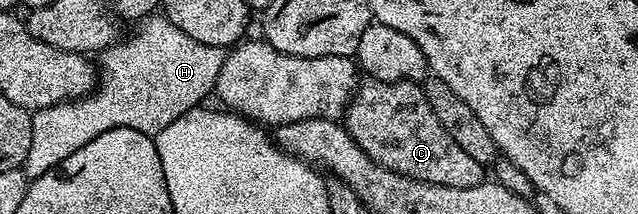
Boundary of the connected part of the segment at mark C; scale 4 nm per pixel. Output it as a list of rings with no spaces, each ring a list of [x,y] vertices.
[[[363,79],[346,107],[344,126],[368,158],[393,172],[440,186],[476,186],[483,183],[484,165],[456,146],[448,130],[440,126],[440,118],[432,114],[432,106],[428,106],[428,98],[424,98],[421,83]]]

